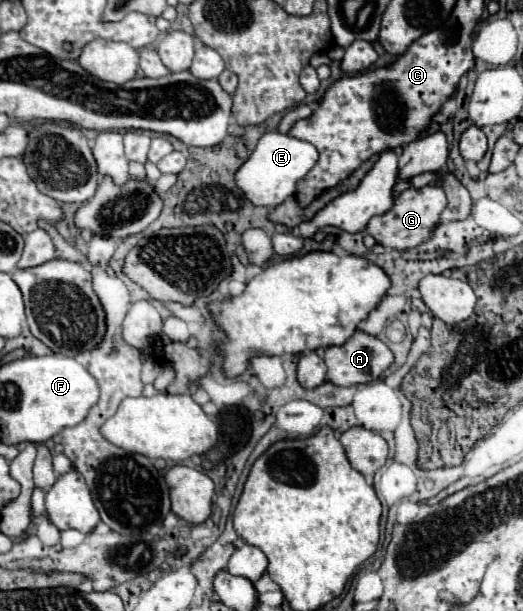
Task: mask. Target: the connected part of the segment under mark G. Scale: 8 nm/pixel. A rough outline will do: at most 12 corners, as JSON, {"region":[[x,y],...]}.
{"region":[[440,185],[410,187],[366,233],[390,249],[418,247],[444,207]]}

